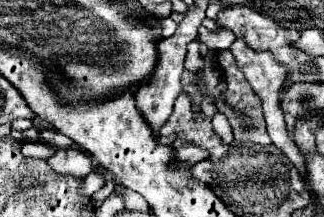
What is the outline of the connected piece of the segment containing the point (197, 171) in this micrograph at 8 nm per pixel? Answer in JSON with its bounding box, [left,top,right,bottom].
[191,161,211,183]

